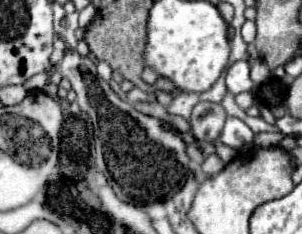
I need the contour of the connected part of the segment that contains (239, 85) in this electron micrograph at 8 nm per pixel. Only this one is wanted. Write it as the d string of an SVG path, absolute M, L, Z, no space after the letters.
M236 61L228 67L226 71L226 87L232 95L238 95L242 91L250 91L252 89L252 79L250 79L250 65L248 61Z

